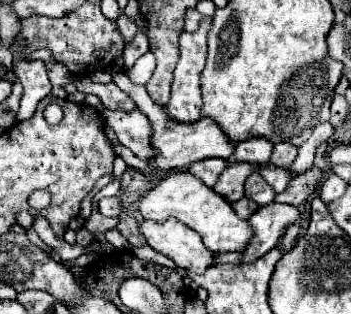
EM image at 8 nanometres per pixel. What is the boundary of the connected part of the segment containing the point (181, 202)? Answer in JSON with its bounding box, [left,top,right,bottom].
[138,173,252,253]

